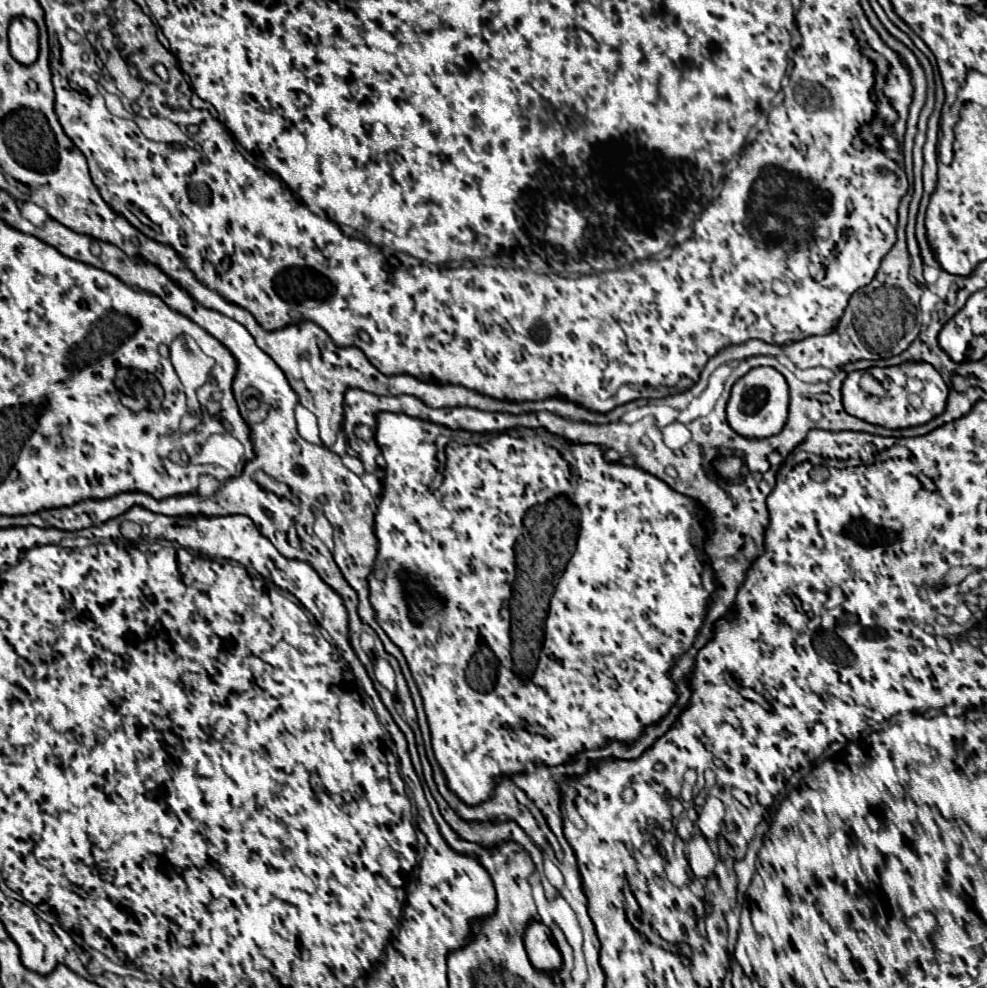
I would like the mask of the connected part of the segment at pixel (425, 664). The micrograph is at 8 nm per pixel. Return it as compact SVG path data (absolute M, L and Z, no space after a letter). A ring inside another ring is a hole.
M383 412L377 416L375 440L387 460L385 466L387 476L383 480L383 494L379 496L379 506L375 514L375 534L379 540L379 554L375 568L369 574L371 604L377 612L379 624L407 658L407 664L419 686L427 710L425 714L429 718L435 758L447 776L449 788L465 804L475 806L483 800L489 800L495 786L493 776L509 776L515 772L523 772L525 764L529 762L539 762L547 766L571 762L571 756L575 752L583 748L601 748L611 738L617 738L621 742L637 740L647 724L657 722L661 716L669 712L677 696L673 694L675 692L673 682L669 680L667 672L673 660L693 646L697 630L703 624L709 596L715 590L713 570L709 564L703 564L701 560L705 536L699 522L703 514L697 510L695 500L671 490L665 482L647 472L641 472L635 466L605 462L603 448L599 446L593 444L575 446L549 434L543 428L541 430L515 428L507 432L473 434L465 430L449 430L433 422L409 418L405 414ZM441 436L445 436L443 444L439 444ZM565 450L573 456L575 466L563 460ZM401 574L407 574L409 582L423 582L433 594L437 594L443 600L443 610L439 612L439 618L423 624L411 620L405 596L405 582L401 582Z

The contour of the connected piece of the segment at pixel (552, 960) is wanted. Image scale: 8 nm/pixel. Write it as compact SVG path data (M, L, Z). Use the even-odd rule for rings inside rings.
M537 920L529 922L529 926L523 934L523 942L525 942L525 950L529 954L529 960L537 970L557 972L561 968L563 958L551 938L549 926L545 926L543 922L537 922Z

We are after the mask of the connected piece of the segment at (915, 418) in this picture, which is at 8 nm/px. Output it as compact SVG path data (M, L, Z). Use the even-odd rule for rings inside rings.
M903 362L889 368L869 368L865 374L871 374L881 386L883 394L871 394L861 388L859 378L863 372L851 372L843 380L843 406L851 416L857 416L865 422L879 424L885 428L909 428L927 424L931 418L939 416L945 410L949 388L945 386L941 374L927 362Z

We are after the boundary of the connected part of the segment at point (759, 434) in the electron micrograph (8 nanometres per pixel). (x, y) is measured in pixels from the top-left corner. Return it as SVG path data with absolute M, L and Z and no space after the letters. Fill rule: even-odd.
M769 366L751 368L731 388L731 398L727 402L727 422L737 434L745 438L767 438L783 430L787 422L787 406L789 386L785 378L775 368Z

